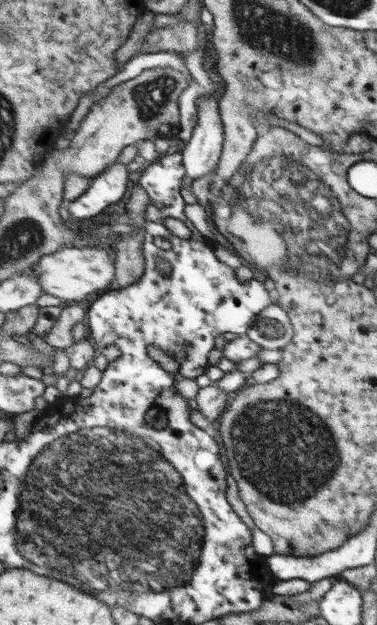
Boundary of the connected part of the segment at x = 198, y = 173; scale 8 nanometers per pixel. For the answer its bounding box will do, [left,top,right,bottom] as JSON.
[184,37,227,181]

